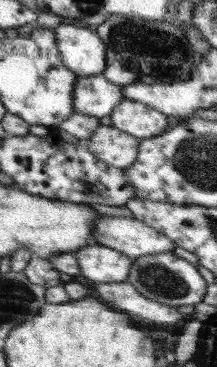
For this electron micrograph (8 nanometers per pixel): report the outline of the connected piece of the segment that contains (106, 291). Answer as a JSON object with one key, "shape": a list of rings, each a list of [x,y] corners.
{"shape":[[[85,281],[92,293],[99,295],[104,302],[111,304],[117,310],[129,311],[139,317],[145,317],[156,323],[179,323],[186,315],[179,312],[176,307],[166,306],[157,301],[147,299],[139,294],[129,281],[123,283],[97,283]]]}

